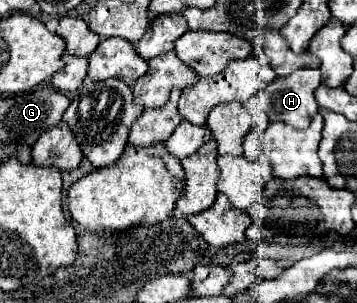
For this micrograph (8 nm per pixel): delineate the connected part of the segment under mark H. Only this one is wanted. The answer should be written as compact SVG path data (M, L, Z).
M300 68L290 76L276 78L260 96L270 122L284 122L294 128L308 128L312 116L318 112L314 90L322 76L318 68Z

